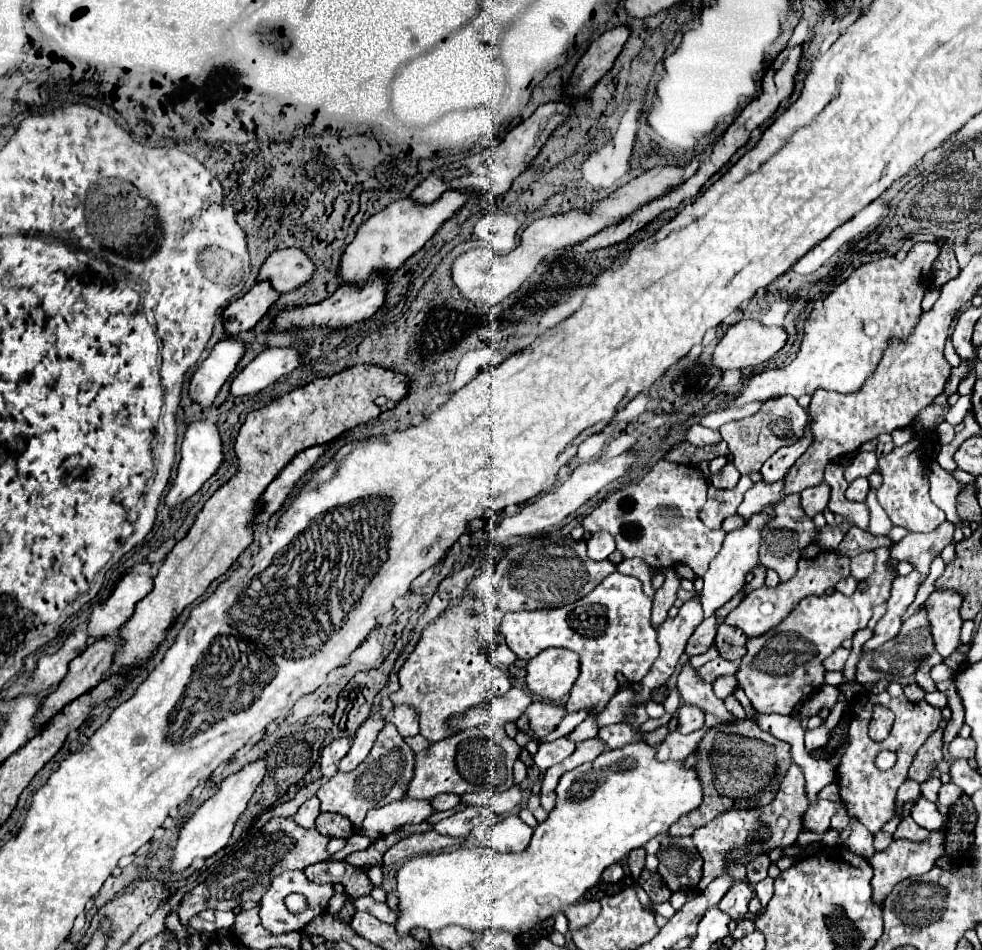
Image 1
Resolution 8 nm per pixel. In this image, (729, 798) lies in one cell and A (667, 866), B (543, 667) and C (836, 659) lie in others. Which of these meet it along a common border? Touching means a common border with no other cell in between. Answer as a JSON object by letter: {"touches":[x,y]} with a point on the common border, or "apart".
{"A":{"touches":[678,836]},"B":"apart","C":"apart"}

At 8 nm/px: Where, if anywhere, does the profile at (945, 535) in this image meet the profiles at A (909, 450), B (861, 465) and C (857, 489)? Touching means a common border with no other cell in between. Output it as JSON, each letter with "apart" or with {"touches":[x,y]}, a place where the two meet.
{"A":{"touches":[927,532]},"B":"apart","C":"apart"}

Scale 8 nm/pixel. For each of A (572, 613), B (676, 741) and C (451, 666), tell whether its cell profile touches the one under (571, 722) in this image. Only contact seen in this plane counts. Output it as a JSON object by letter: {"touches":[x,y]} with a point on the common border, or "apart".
{"A":{"touches":[581,722]},"B":"apart","C":"apart"}

